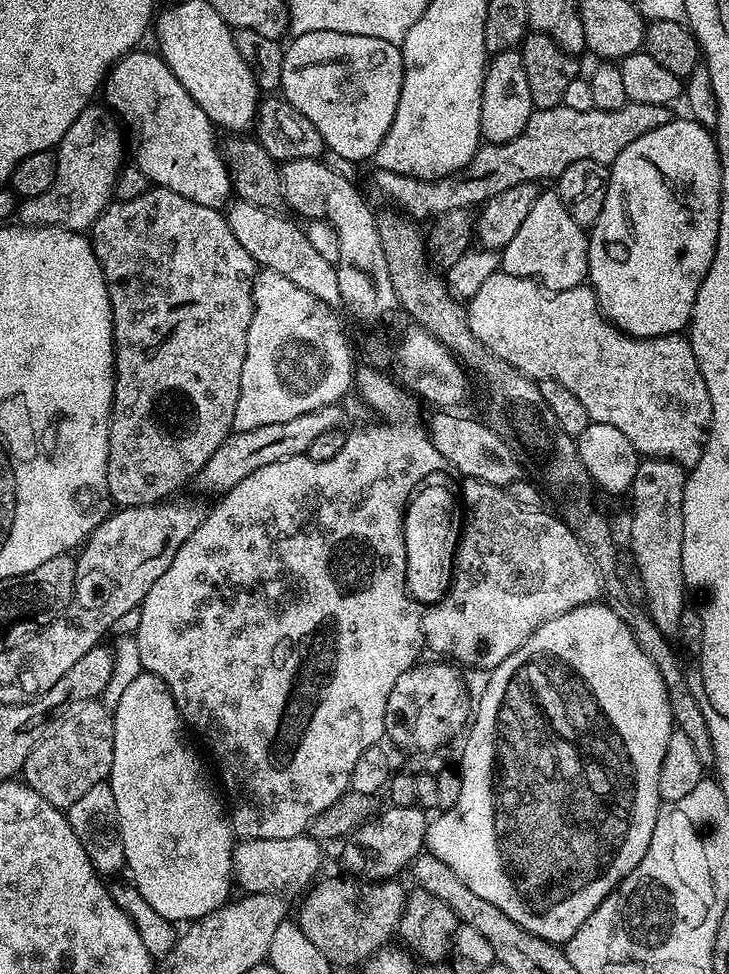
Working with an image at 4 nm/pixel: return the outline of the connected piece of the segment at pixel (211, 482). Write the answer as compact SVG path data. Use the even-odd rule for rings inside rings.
M349 394L330 406L322 406L322 410L310 410L310 414L301 414L287 422L273 422L271 426L258 426L245 432L233 430L222 442L222 446L214 450L210 462L206 462L204 469L194 478L194 485L200 492L229 492L234 486L238 486L238 482L242 482L242 478L246 478L246 474L254 474L254 470L270 466L270 462L282 462L282 458L305 455L310 450L310 445L320 435L326 434L326 430L348 430L359 425L363 421L360 419L364 412L366 413L366 405L359 395Z

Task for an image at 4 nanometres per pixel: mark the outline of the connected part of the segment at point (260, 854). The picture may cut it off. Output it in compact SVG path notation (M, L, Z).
M305 834L294 838L258 838L240 840L232 850L232 875L245 893L270 892L273 894L303 893L321 875L321 841Z

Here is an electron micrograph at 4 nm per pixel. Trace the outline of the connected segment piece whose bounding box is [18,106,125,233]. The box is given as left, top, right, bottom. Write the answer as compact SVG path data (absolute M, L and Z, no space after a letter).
M89 106L74 118L74 126L56 145L56 177L46 194L38 194L18 204L18 220L24 226L68 228L71 232L87 233L92 224L113 203L116 176L124 160L125 133L104 117L103 107Z

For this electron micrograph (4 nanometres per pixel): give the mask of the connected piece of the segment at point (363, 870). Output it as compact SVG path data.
M388 806L385 809L385 812L384 809L377 811L372 819L367 820L361 828L356 828L346 837L349 848L344 856L344 864L353 877L369 882L391 880L399 877L399 872L403 868L405 871L412 861L425 851L430 823L429 813L419 806Z

